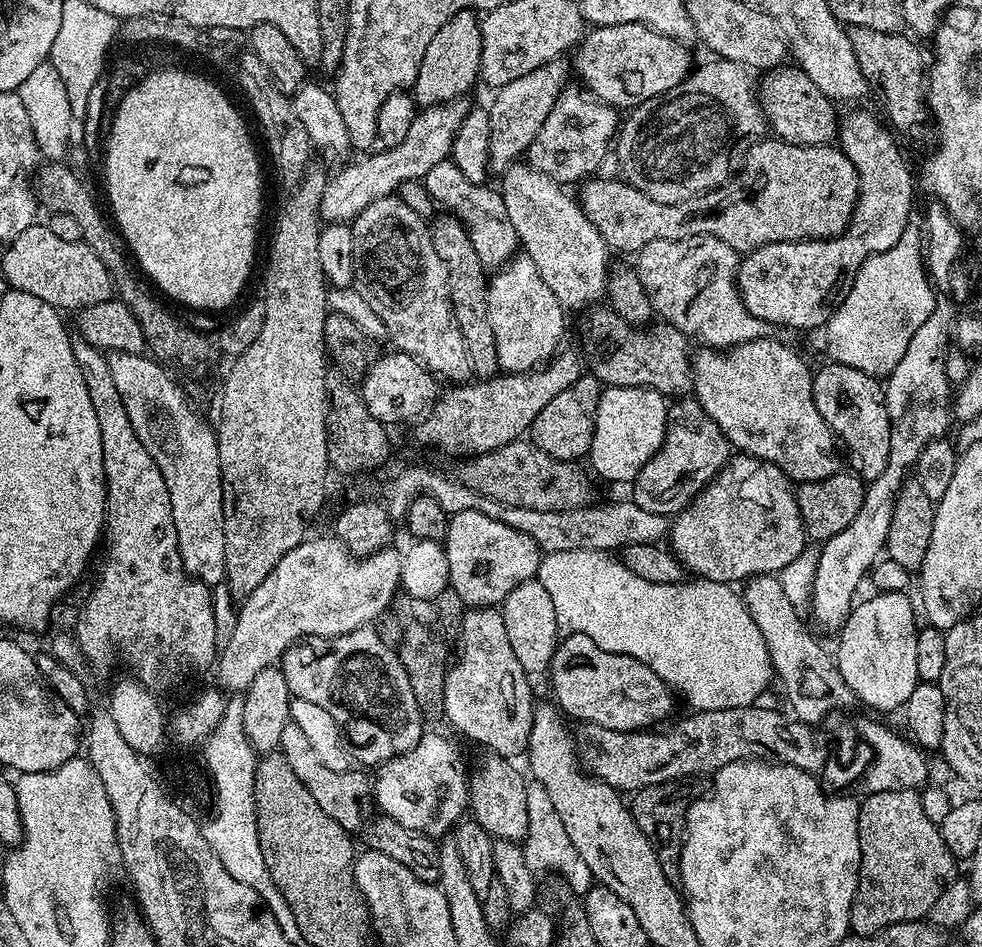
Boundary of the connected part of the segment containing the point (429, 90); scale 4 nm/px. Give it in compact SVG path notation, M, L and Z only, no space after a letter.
M475 11L459 12L446 22L446 26L442 26L442 30L438 30L438 34L434 34L434 38L430 38L430 46L426 46L422 66L418 66L418 78L410 89L415 103L421 109L459 100L472 83L477 83L482 56L480 21L481 17Z

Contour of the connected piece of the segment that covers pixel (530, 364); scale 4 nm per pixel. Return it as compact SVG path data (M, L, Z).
M517 255L489 279L490 330L494 330L498 362L505 373L531 372L533 368L539 368L551 360L561 347L564 315L564 305L554 298L554 290L542 282L542 274L538 274L538 266L534 266L529 256Z

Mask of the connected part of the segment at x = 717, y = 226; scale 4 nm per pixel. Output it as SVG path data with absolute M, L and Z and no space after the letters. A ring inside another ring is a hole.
M762 138L756 143L751 152L749 152L748 159L738 178L733 178L722 187L714 188L711 192L704 192L702 195L690 198L681 204L664 204L661 200L655 200L646 194L642 194L642 190L638 190L633 184L629 184L620 178L615 178L616 180L596 179L598 178L588 178L583 181L582 187L584 189L581 190L580 196L578 195L578 203L583 208L586 218L590 218L590 222L594 222L598 234L602 234L602 238L608 243L609 249L616 251L617 248L620 252L632 252L631 254L639 253L640 249L645 248L650 242L681 240L691 236L713 236L729 244L738 254L750 253L755 248L761 248L763 244L785 244L786 242L796 242L797 240L828 240L832 236L840 236L848 228L848 223L852 221L852 211L856 209L856 199L860 189L858 170L854 170L854 162L850 162L850 158L846 158L846 154L840 151L839 147L833 146L831 143L792 145L790 142L777 138Z

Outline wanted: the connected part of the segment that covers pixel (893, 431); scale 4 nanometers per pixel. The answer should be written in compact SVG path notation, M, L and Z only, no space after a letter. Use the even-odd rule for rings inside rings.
M935 311L926 318L926 322L922 322L922 326L918 326L918 330L914 330L914 338L910 338L906 354L902 354L898 366L894 366L883 385L890 418L890 458L886 462L886 470L882 470L882 474L865 487L858 518L819 547L810 609L813 618L824 628L839 630L846 622L857 599L856 587L863 582L864 575L867 577L873 571L885 551L900 485L909 479L925 446L941 439L947 433L944 431L948 423L953 423L954 384L952 386L948 381L950 340L939 332L939 325L940 316Z

